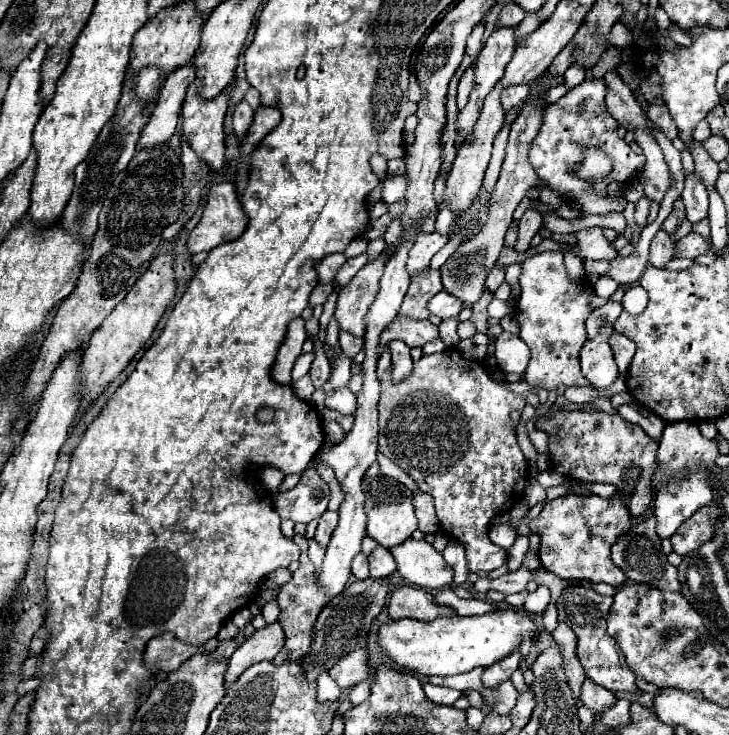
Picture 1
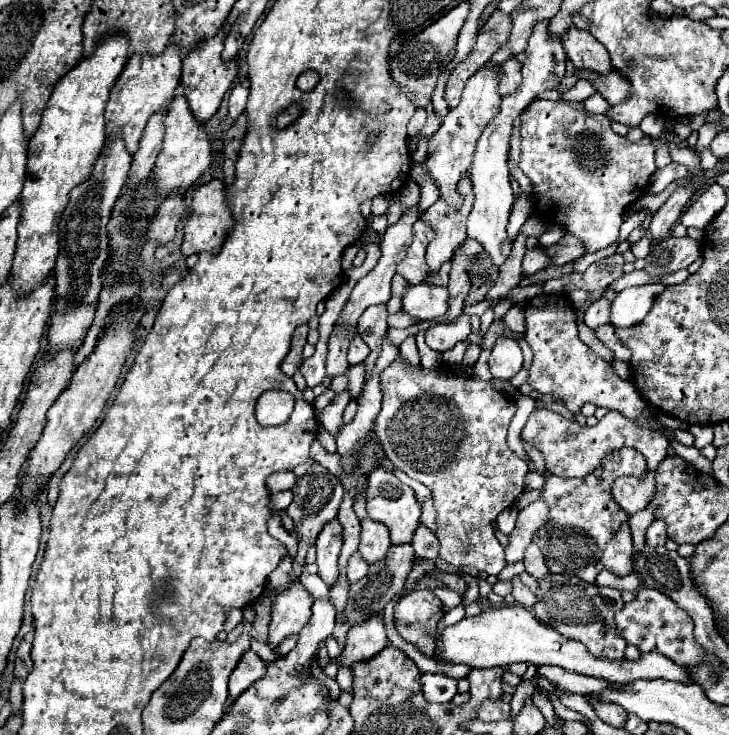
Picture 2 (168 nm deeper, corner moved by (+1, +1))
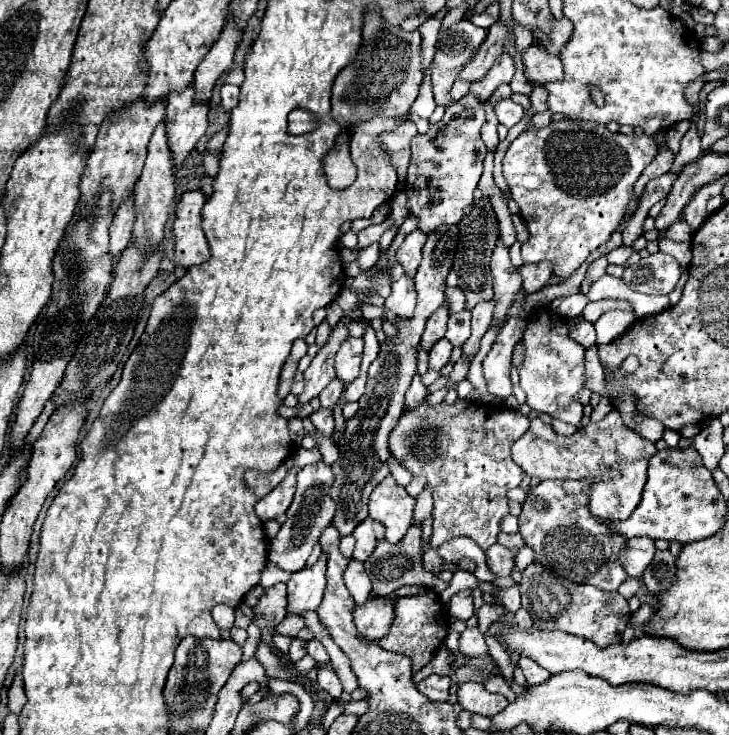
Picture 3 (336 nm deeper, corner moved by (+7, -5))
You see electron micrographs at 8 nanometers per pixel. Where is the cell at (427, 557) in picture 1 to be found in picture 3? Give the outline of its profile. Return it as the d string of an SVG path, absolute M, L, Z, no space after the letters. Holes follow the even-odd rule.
M464 590L458 592L456 596L452 596L450 604L448 604L448 612L458 618L458 620L468 620L474 614L474 602L472 602L472 592Z

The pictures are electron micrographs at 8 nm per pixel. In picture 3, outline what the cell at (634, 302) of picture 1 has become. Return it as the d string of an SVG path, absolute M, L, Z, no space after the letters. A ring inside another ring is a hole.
M606 312L602 314L602 318L594 324L598 340L596 344L608 344L612 340L616 340L618 336L622 336L622 332L626 332L626 328L630 328L630 324L636 320L636 316L632 312Z

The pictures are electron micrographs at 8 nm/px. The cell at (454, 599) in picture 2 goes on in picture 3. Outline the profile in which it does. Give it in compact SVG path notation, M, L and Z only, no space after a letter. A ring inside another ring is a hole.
M402 586L388 596L370 596L364 604L354 608L354 624L358 632L368 640L376 642L380 640L388 630L394 620L394 604L398 598L406 594L416 594L420 588L418 586Z

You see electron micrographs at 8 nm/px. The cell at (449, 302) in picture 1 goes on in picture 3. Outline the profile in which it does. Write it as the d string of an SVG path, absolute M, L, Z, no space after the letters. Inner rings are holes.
M402 274L396 282L392 282L392 294L386 298L386 310L400 314L400 316L410 316L416 306L416 292L414 292L414 280Z

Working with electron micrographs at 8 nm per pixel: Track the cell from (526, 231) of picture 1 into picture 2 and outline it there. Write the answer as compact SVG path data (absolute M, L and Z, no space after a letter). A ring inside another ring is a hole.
M518 234L514 244L512 244L512 254L506 258L506 262L500 266L500 276L496 280L496 284L492 286L492 290L488 292L488 300L498 300L502 296L506 296L520 280L522 280L522 256L526 252L526 236Z

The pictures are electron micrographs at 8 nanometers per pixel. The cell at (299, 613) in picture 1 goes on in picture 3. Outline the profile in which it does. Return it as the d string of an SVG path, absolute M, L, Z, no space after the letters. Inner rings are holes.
M288 615L276 627L277 634L288 635L291 638L296 638L302 628L306 627L305 620L297 615Z

